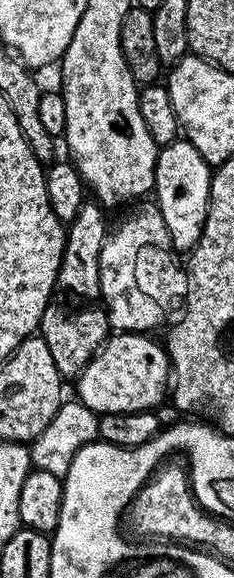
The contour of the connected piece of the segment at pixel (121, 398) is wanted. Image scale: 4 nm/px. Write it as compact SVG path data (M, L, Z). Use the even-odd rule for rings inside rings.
M115 333L108 338L101 350L85 365L85 369L77 376L79 383L78 402L84 403L89 410L96 415L108 415L109 413L133 413L134 411L150 411L158 408L163 394L169 391L169 376L171 365L162 342L154 343L152 336L147 333Z

